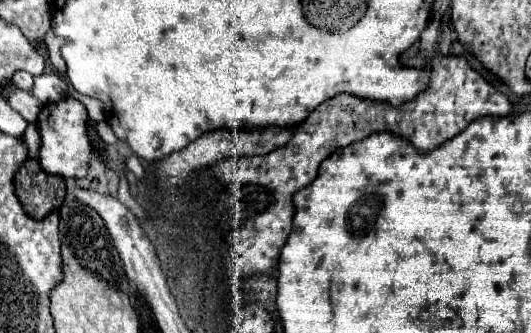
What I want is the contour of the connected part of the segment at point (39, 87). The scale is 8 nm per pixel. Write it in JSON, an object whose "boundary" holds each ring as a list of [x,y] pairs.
{"boundary":[[[55,72],[55,74],[39,74],[35,78],[35,84],[31,88],[31,94],[41,102],[57,102],[69,94],[67,82]]]}

